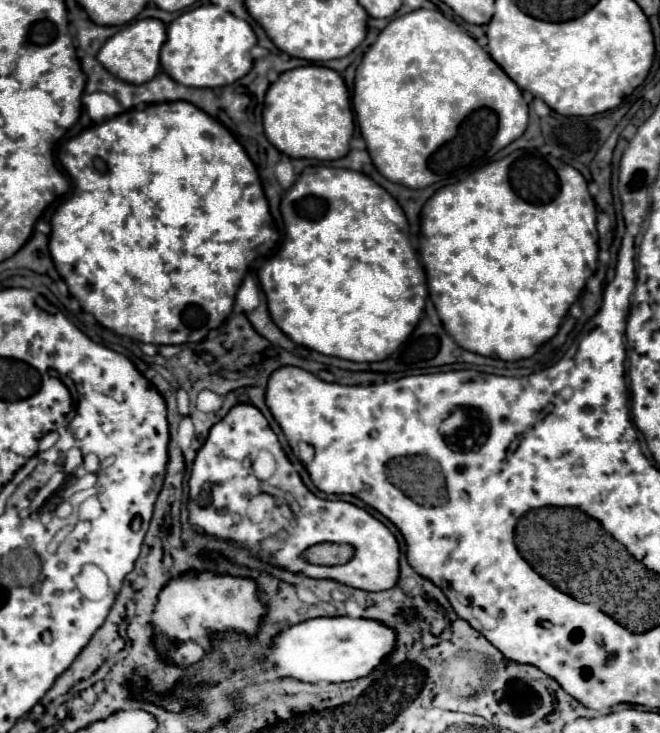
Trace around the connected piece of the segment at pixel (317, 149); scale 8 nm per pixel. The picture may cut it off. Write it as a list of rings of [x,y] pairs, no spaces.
[[[308,65],[280,73],[264,99],[264,133],[268,141],[288,157],[340,159],[348,153],[355,128],[351,97],[340,73],[328,67]]]

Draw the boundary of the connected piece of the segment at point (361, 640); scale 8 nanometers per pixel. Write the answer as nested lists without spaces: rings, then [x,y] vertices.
[[[318,617],[292,625],[284,633],[280,633],[274,641],[270,659],[274,661],[274,671],[282,677],[294,677],[308,683],[340,683],[370,675],[382,663],[382,657],[388,657],[394,651],[394,645],[394,629],[382,625],[380,621],[352,617]]]

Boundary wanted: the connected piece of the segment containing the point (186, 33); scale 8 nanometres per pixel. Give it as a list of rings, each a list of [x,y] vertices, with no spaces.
[[[209,1],[209,4],[184,11],[168,25],[160,65],[166,75],[186,87],[222,87],[238,81],[250,71],[250,49],[254,45],[256,35],[246,21],[236,19],[232,13],[218,9],[218,5]]]

